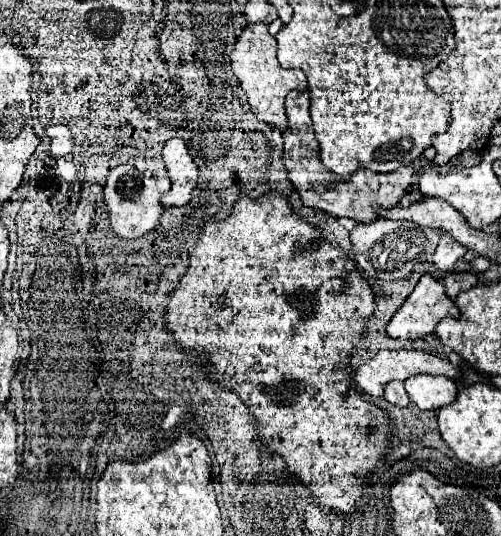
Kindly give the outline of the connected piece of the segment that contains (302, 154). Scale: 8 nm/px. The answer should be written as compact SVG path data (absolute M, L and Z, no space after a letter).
M289 93L287 97L287 117L289 129L283 133L283 163L289 173L293 187L299 191L301 201L309 207L319 207L321 211L333 217L349 217L357 223L371 223L379 219L379 211L391 209L399 205L399 201L409 195L411 181L415 175L413 165L405 165L395 169L393 173L375 173L367 169L359 169L353 175L339 177L327 171L319 161L319 143L315 141L315 131L309 117L309 95L305 93Z

